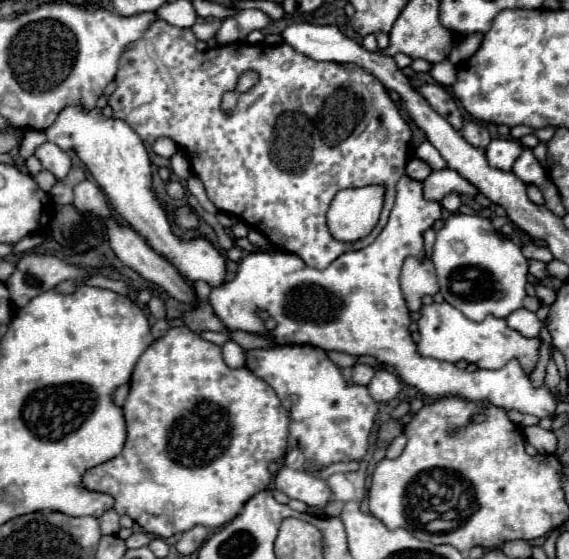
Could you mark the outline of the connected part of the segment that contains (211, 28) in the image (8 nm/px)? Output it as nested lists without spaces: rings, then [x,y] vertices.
[[[215,19],[215,21],[211,21],[211,23],[207,23],[207,21],[203,21],[203,23],[195,23],[195,25],[191,27],[191,31],[195,33],[197,39],[207,41],[209,37],[215,35],[215,31],[217,31],[219,27],[221,27],[221,19]]]

